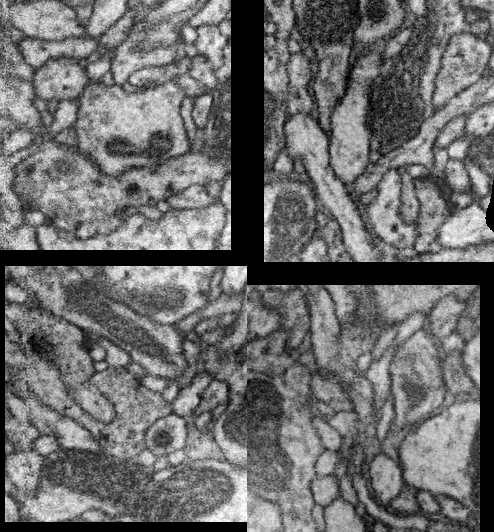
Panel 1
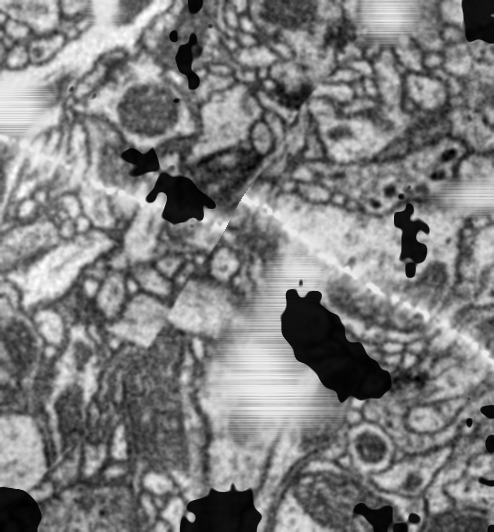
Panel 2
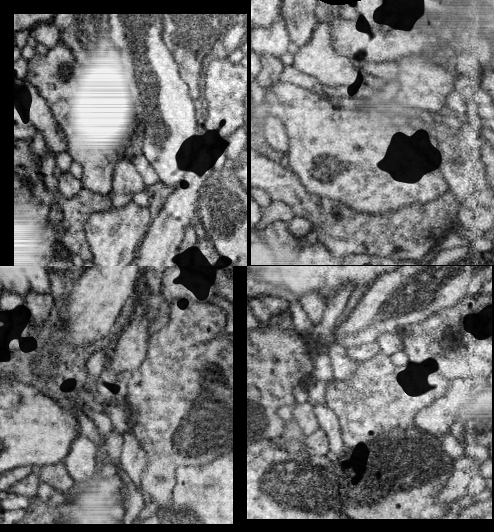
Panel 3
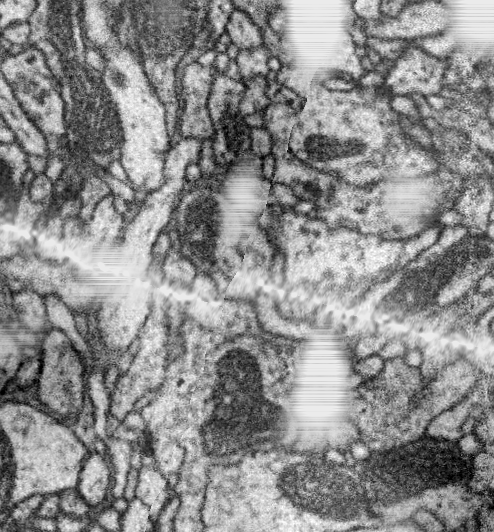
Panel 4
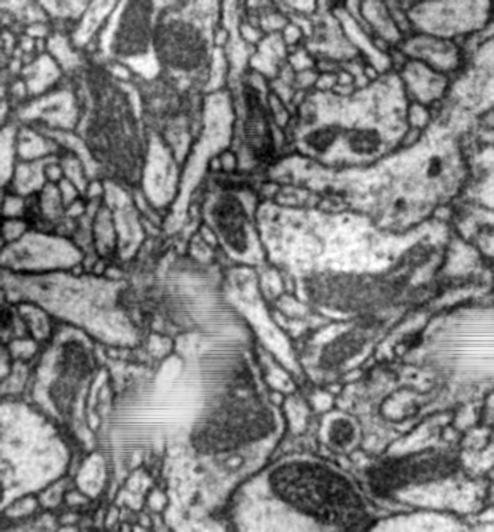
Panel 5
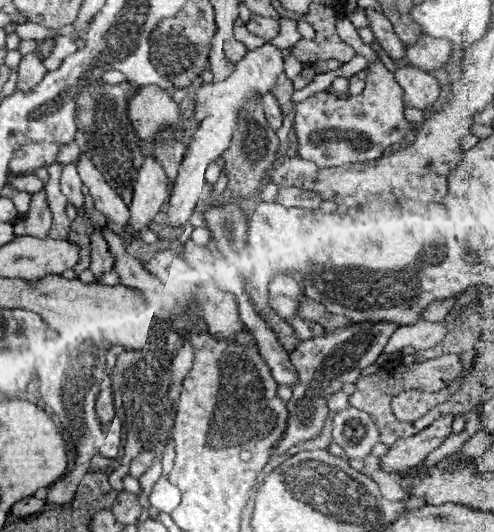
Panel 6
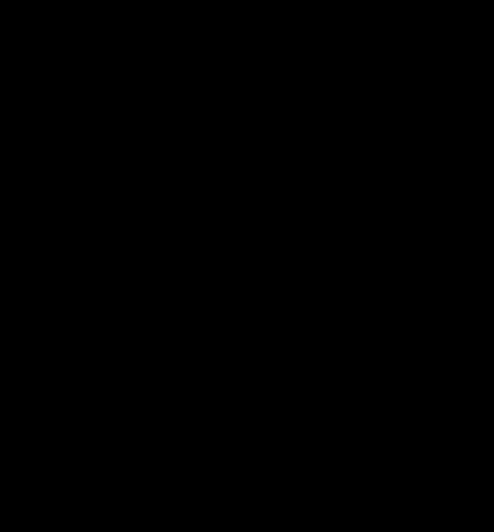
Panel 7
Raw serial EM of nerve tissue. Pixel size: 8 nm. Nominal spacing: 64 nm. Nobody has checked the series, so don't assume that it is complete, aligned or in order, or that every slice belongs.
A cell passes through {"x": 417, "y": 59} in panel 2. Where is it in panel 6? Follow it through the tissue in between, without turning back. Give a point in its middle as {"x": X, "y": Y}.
{"x": 383, "y": 30}

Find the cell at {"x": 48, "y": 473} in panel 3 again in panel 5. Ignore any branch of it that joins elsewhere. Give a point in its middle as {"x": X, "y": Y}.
{"x": 75, "y": 500}

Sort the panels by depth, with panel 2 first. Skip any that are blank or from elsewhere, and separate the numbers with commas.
2, 6, 5, 1, 4, 3

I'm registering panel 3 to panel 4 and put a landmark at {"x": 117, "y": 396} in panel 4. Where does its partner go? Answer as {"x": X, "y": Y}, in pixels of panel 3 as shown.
{"x": 103, "y": 368}

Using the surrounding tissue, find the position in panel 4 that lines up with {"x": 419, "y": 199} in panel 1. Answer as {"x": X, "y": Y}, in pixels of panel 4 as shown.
{"x": 75, "y": 218}

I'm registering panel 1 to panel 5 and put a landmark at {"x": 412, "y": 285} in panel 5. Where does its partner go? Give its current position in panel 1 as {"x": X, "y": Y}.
{"x": 87, "y": 292}

